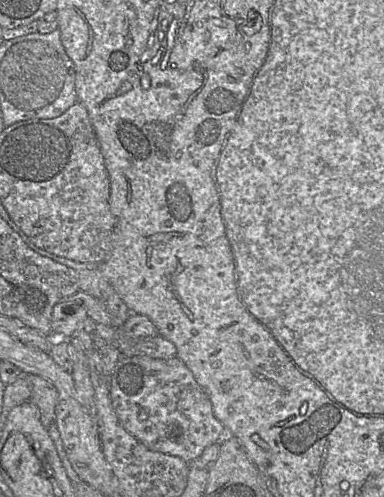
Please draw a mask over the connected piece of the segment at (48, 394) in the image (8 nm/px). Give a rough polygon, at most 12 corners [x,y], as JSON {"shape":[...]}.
{"shape":[[34,374],[31,385],[30,400],[44,427],[56,420],[57,389]]}

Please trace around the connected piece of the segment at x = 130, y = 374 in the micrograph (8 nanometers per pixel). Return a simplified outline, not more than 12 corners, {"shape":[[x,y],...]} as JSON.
{"shape":[[122,356],[122,427],[191,463],[225,427],[178,357]]}

